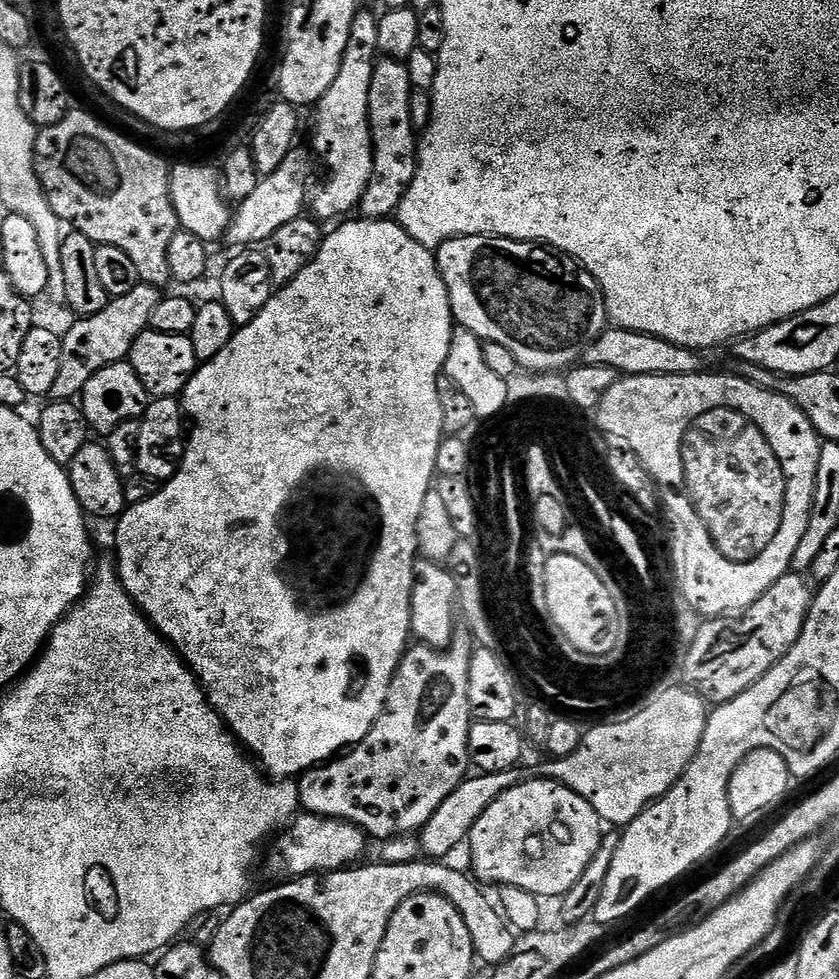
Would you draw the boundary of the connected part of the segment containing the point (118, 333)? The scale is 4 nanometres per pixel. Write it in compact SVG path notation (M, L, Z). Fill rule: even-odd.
M140 283L126 294L111 297L108 304L98 310L98 314L79 317L75 321L77 324L68 333L63 333L62 370L58 370L51 399L75 401L84 391L86 382L90 382L98 370L127 361L136 339L149 331L150 314L154 314L154 306L158 306L161 295L161 289Z

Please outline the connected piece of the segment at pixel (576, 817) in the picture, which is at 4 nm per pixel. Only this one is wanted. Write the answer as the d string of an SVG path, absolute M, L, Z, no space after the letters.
M547 778L535 779L525 779L506 790L484 811L482 818L474 822L466 849L472 855L471 871L477 881L521 888L541 898L559 898L568 893L570 886L582 878L586 866L590 866L590 858L600 848L602 821L565 784Z

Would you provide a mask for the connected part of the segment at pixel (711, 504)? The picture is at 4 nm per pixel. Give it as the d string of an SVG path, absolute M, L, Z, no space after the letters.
M715 408L699 415L687 428L682 458L684 484L691 491L689 501L696 509L697 519L704 522L705 531L711 535L712 544L732 564L753 561L773 541L781 526L785 504L785 472L765 435L741 412L732 408Z

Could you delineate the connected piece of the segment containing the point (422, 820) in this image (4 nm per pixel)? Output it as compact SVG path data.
M464 630L457 631L452 638L452 643L443 650L432 648L430 645L421 642L413 643L400 660L398 670L390 682L390 690L386 694L386 702L384 703L382 714L378 718L378 722L374 722L370 734L366 734L366 738L362 738L362 742L355 745L351 750L345 751L343 754L337 755L323 764L316 765L315 768L312 768L309 772L303 772L298 777L301 809L305 813L314 816L326 816L335 820L350 822L363 829L366 836L370 838L377 836L380 842L391 840L392 837L396 836L419 833L424 824L430 822L434 810L438 810L438 806L442 806L442 802L446 802L446 798L450 798L450 794L454 794L456 787L466 779L470 772L468 739L470 738L474 717L472 715L472 707L468 701L468 675L470 674L470 658L473 651L474 641L471 635Z

